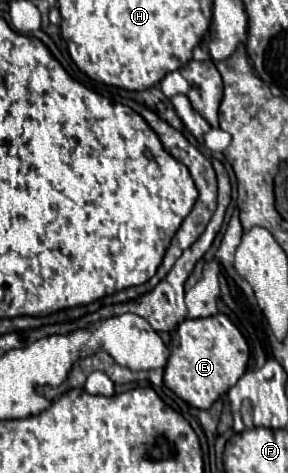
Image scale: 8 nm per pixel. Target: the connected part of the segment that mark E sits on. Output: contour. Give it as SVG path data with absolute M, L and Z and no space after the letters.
M219 313L206 319L184 319L172 339L164 383L192 407L210 409L244 375L249 358L248 343L228 316Z

